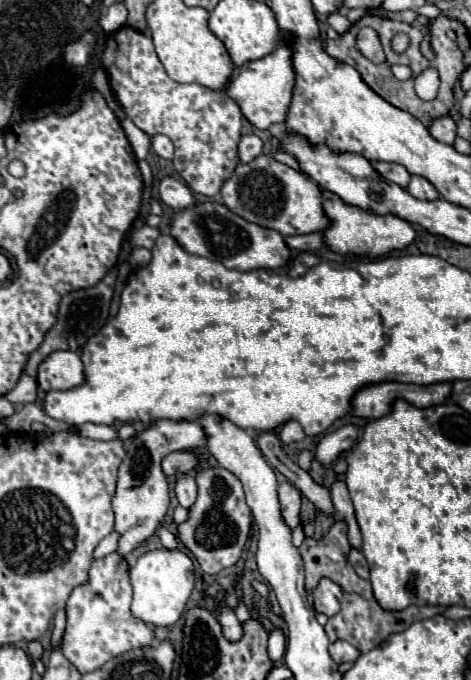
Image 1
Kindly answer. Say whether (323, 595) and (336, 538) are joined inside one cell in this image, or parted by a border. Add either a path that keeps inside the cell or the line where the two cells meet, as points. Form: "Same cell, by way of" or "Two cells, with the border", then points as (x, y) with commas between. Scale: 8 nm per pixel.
Two cells, with the border (310, 593), (314, 591), (314, 588), (316, 588), (318, 582), (323, 577), (328, 577), (332, 582), (339, 584), (345, 593)

